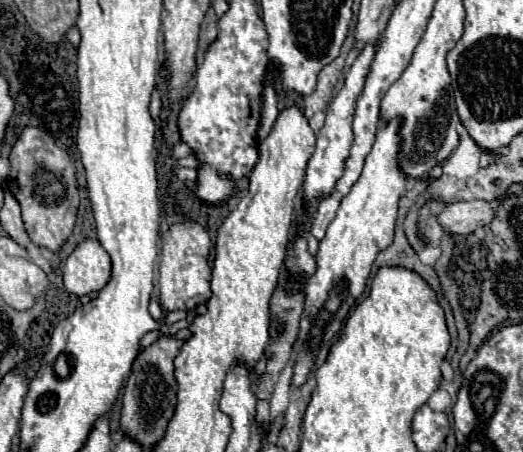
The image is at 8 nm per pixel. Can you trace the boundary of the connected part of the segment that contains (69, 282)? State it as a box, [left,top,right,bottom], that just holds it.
[63,241,111,297]

